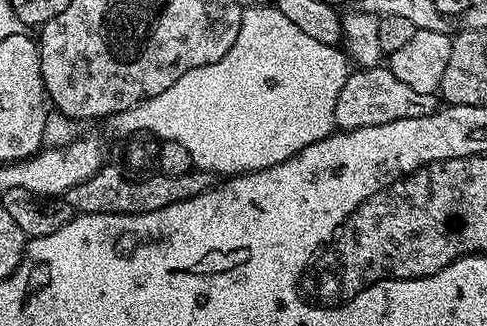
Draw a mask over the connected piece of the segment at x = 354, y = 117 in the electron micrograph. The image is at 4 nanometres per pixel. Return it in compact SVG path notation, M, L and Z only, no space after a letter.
M388 66L362 68L350 71L343 90L339 90L339 102L335 102L334 125L338 129L350 132L363 126L383 126L383 122L395 122L399 118L419 118L431 114L438 107L436 95L421 94L411 90L404 82L399 82L391 74Z

